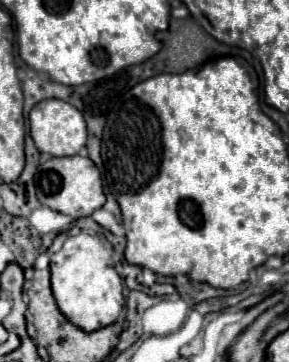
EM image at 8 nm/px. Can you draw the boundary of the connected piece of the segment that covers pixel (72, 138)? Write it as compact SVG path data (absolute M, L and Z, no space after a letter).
M42 100L30 110L30 134L36 148L48 156L76 156L86 144L86 122L84 116L64 100Z

